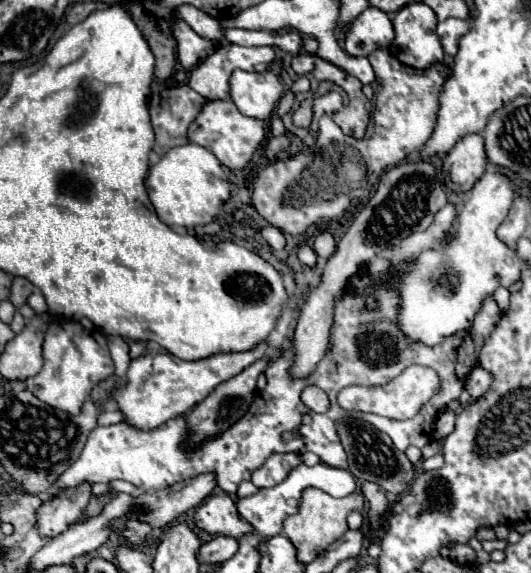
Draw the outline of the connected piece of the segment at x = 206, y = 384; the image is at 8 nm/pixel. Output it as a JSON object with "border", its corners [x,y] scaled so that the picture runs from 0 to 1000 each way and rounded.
{"border":[[[501,597],[486,600],[478,611],[467,614],[429,614],[429,618],[403,618],[384,628],[350,632],[316,614],[275,614],[249,628],[234,667],[211,681],[211,695],[222,705],[222,716],[234,723],[237,736],[260,750],[286,750],[301,740],[335,729],[358,719],[377,698],[384,698],[407,670],[444,656],[478,628],[493,625]]]}

